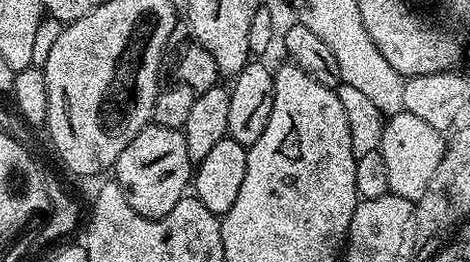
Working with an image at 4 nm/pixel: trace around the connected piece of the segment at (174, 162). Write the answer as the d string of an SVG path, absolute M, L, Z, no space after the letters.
M151 123L130 139L126 151L118 155L114 166L116 184L123 189L128 205L143 217L161 217L174 211L174 203L189 192L193 176L194 163L186 151L183 132Z

